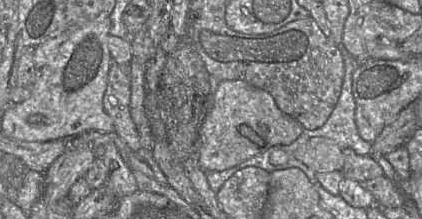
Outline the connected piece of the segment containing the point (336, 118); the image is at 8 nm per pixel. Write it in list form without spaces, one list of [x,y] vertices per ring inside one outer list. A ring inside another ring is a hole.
[[[343,43],[337,46],[343,55],[344,64],[345,64],[345,75],[342,83],[341,93],[334,110],[332,111],[331,115],[329,116],[328,120],[325,122],[323,126],[315,130],[304,129],[301,135],[292,144],[283,145],[283,146],[288,146],[287,149],[283,149],[289,153],[289,158],[287,160],[288,168],[290,168],[289,166],[299,168],[306,174],[306,176],[313,184],[317,183],[316,173],[310,168],[308,168],[305,164],[303,164],[301,161],[297,160],[294,156],[295,150],[301,144],[308,141],[310,138],[312,137],[329,138],[330,140],[334,141],[342,150],[346,148],[351,148],[358,155],[361,155],[361,156],[371,155],[371,152],[372,152],[372,143],[369,143],[361,138],[361,136],[358,133],[358,129],[355,121],[356,103],[355,103],[354,96],[352,94],[352,78],[353,78],[353,73],[356,70],[356,67],[359,64],[359,62],[355,58],[353,58],[351,54],[349,54],[349,52],[347,51]]]

